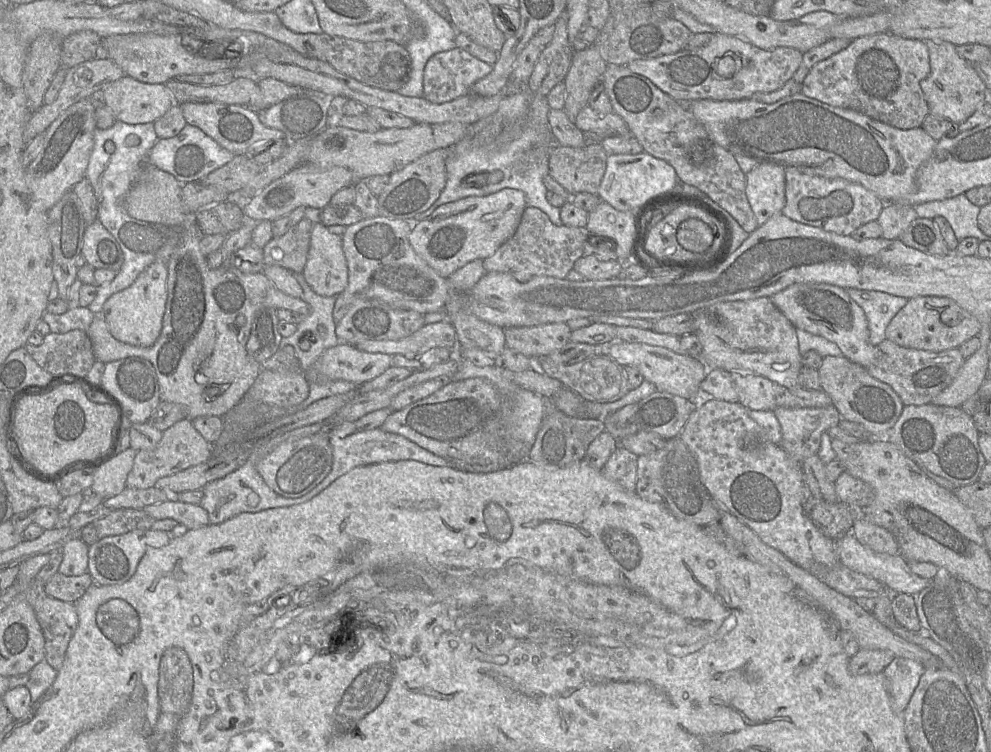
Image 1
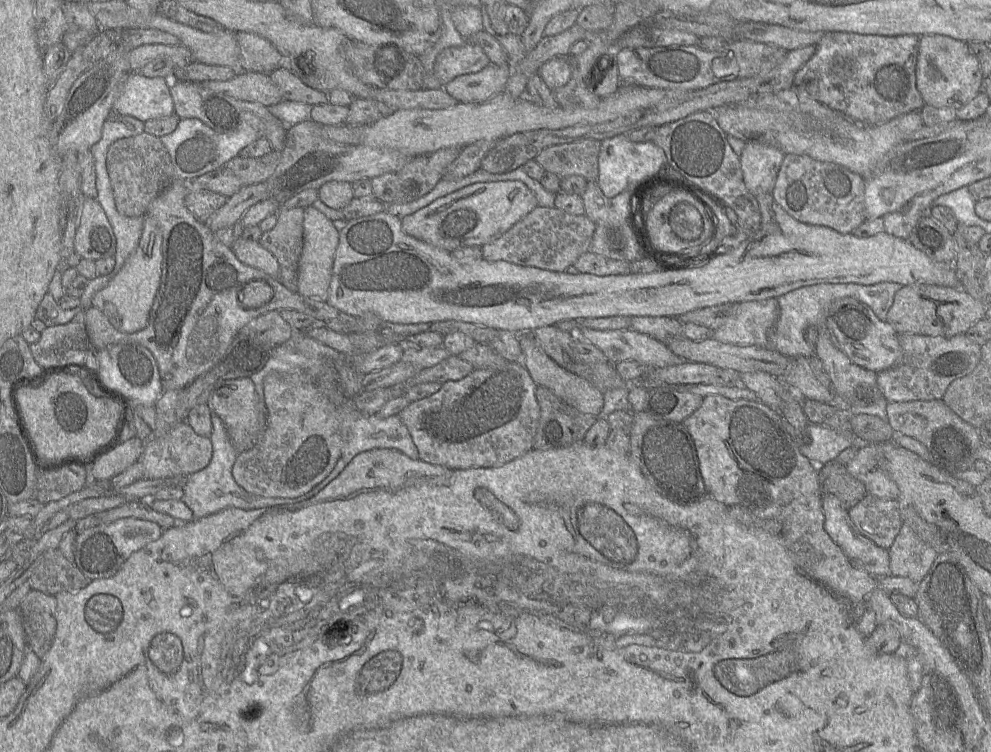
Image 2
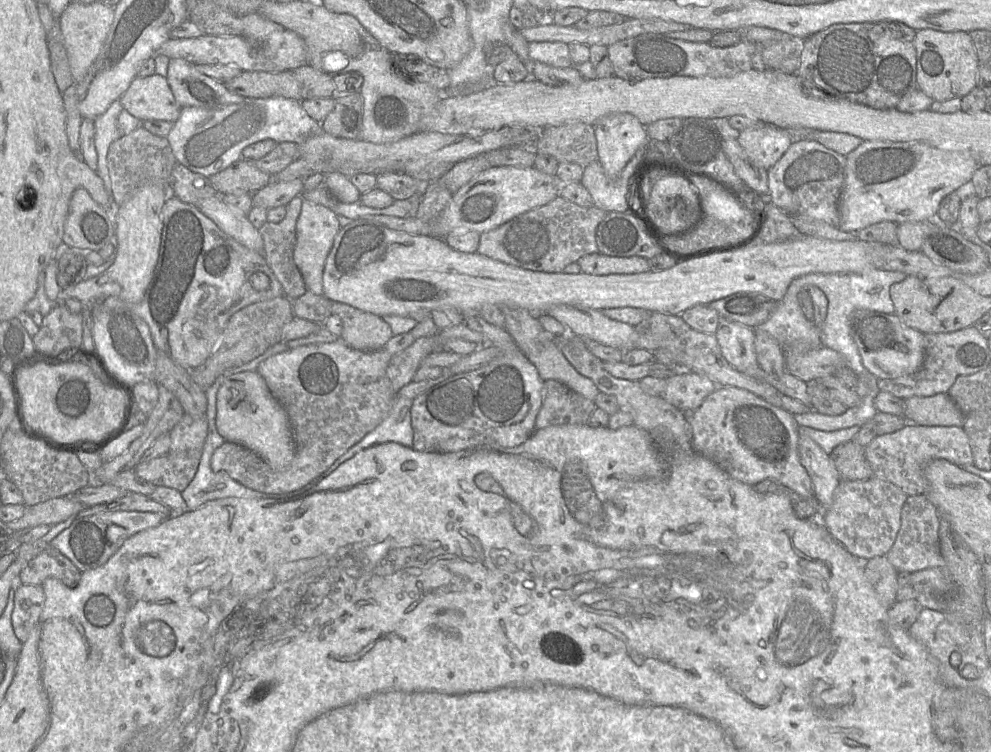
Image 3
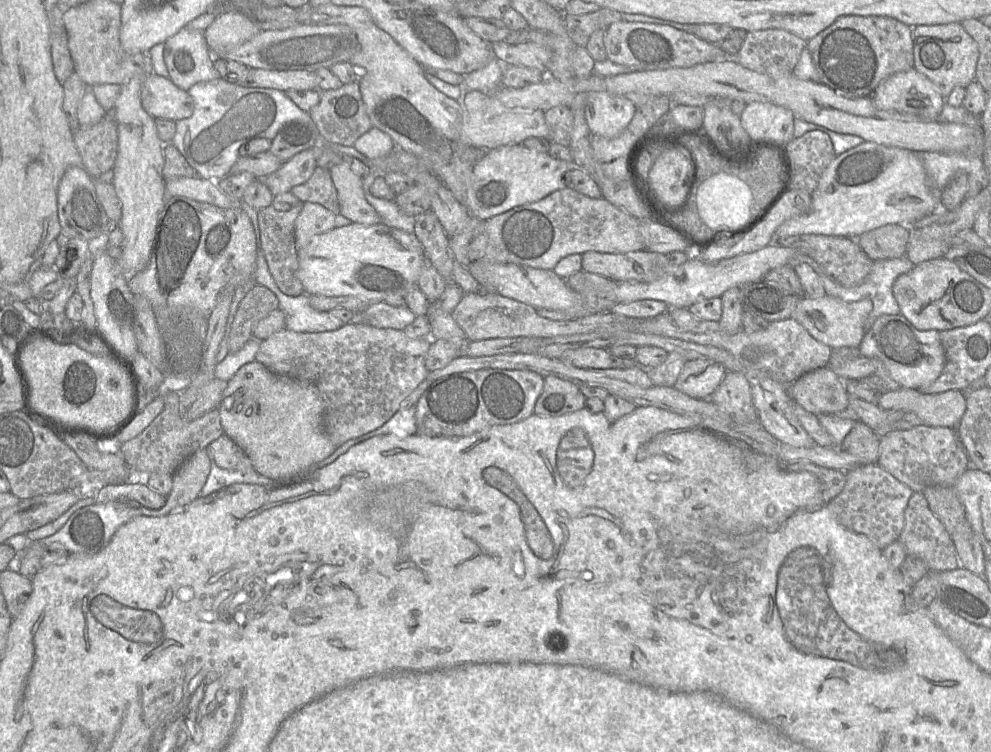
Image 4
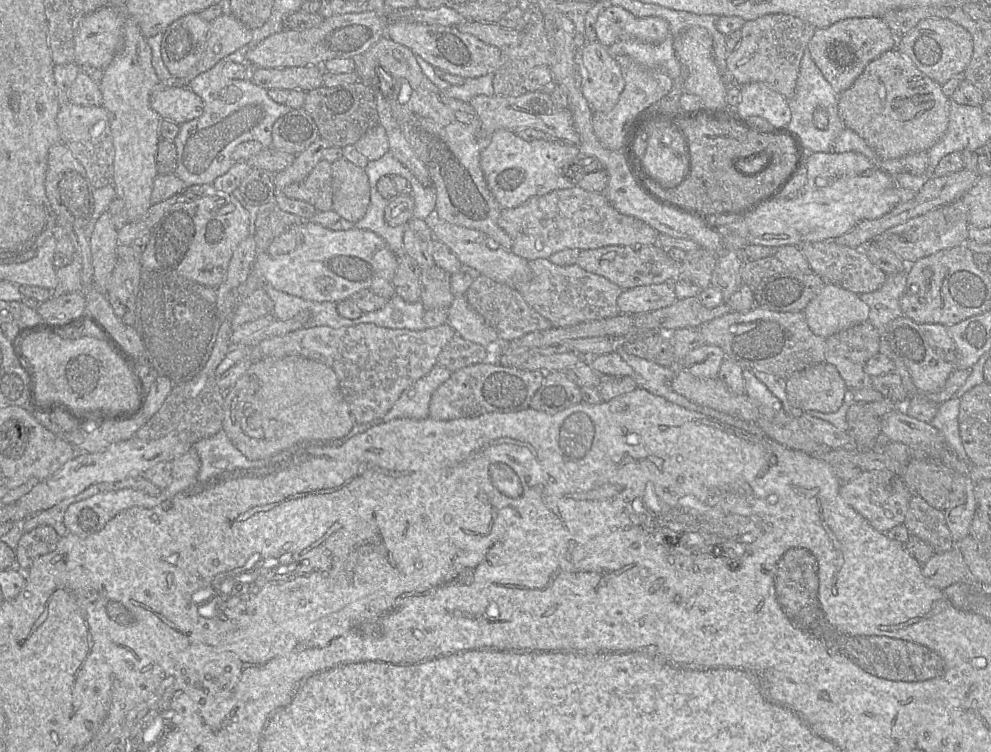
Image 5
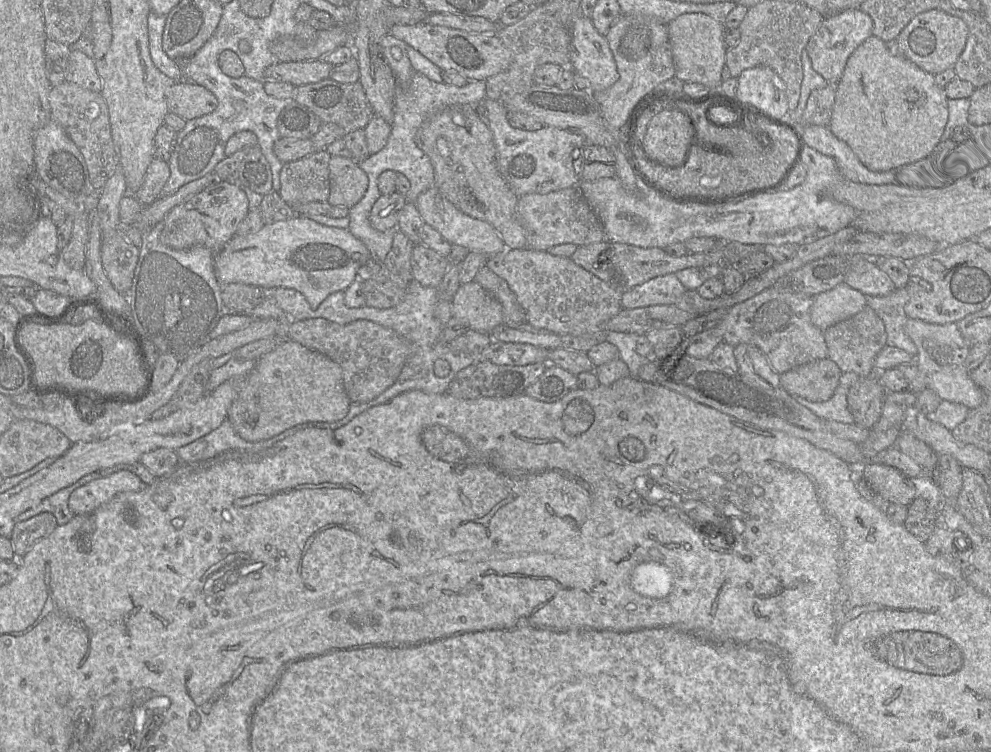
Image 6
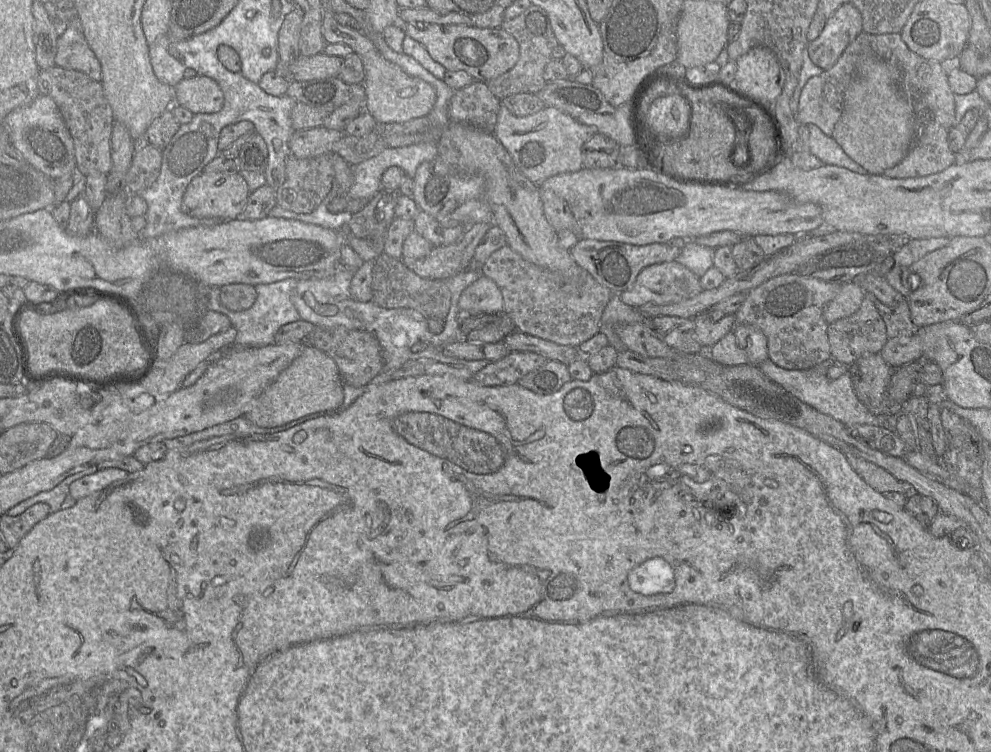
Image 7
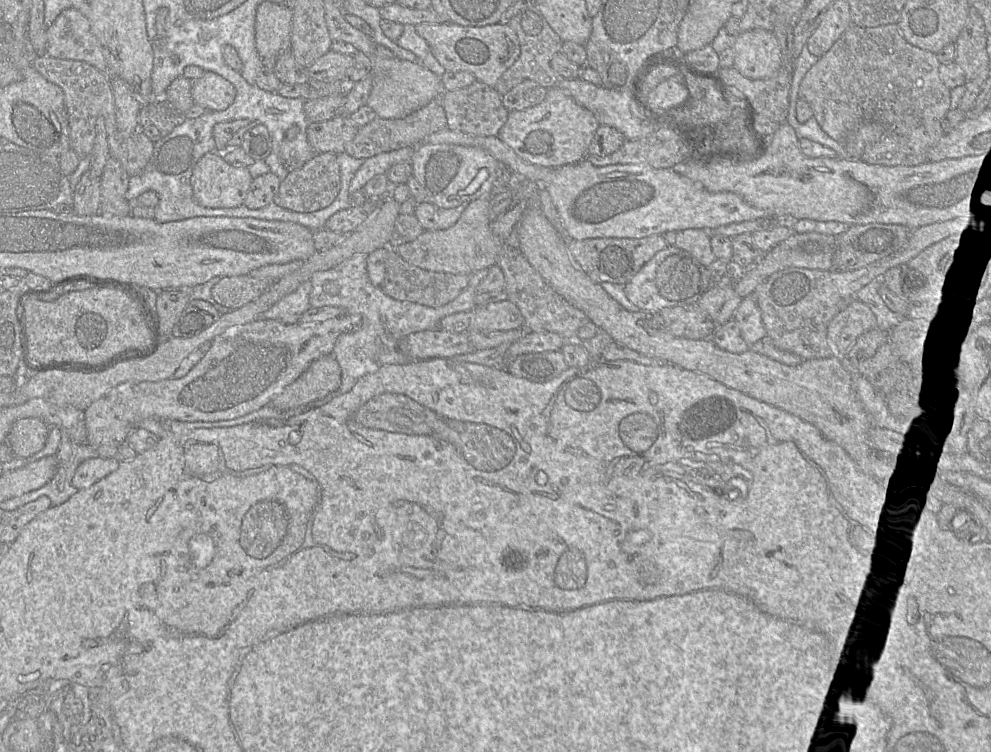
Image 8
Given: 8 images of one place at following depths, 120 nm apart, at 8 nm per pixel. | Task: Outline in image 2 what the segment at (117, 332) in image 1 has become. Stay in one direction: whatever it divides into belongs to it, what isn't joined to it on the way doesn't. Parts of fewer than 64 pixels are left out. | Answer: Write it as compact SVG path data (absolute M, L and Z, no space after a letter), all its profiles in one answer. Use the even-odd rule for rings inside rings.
M145 215L138 247L128 257L123 267L93 299L92 305L101 310L113 327L122 333L135 333L144 329L160 286L162 274L163 235L157 221Z

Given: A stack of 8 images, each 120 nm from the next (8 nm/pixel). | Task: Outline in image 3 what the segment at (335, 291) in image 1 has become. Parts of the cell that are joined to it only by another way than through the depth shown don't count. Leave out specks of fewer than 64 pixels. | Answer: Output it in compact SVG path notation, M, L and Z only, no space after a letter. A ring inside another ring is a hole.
M308 199L302 200L296 227L297 240L294 249L294 261L303 276L307 290L314 294L324 295L323 272L325 262L340 228L337 215L331 209Z

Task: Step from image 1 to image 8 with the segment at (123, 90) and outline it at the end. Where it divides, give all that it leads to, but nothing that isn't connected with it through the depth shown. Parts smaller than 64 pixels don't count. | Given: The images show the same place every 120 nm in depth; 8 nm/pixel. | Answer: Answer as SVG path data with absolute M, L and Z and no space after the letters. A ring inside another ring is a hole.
M205 71L202 77L193 81L191 94L194 105L206 111L224 111L233 103L236 89L219 74Z

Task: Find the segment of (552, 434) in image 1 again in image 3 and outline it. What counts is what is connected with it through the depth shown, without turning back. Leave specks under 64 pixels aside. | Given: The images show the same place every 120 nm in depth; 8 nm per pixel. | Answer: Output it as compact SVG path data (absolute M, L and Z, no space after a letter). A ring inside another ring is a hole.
M557 380L544 381L542 404L535 428L556 425L587 425L595 403Z

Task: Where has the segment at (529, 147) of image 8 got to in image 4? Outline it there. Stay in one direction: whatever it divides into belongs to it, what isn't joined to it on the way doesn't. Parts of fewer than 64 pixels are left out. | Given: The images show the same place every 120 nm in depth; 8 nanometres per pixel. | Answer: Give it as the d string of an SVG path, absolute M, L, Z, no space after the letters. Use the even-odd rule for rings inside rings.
M523 144L490 149L474 166L466 208L471 216L487 221L512 208L537 202L557 190L569 187L573 163L555 159Z

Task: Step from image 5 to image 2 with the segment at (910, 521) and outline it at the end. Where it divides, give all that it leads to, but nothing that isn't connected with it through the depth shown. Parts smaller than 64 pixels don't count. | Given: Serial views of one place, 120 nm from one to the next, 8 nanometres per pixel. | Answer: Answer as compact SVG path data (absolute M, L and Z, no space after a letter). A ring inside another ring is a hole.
M903 523L889 548L891 574L907 577L919 585L928 574L937 555L932 546L921 540L908 524Z

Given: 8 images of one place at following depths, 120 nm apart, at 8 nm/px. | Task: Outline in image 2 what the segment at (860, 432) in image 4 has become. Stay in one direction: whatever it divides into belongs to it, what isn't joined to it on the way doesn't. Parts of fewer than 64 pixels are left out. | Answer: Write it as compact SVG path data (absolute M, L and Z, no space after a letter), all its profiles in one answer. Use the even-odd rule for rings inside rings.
M833 460L818 467L822 496L832 494L850 509L867 494L864 484L847 472L846 465Z

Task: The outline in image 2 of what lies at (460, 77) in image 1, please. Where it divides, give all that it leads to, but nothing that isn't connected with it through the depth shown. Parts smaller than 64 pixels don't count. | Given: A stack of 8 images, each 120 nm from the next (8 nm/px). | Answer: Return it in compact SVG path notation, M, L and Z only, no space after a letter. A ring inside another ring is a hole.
M466 41L461 46L444 49L436 58L434 73L444 88L456 77L479 72L490 63L480 46Z

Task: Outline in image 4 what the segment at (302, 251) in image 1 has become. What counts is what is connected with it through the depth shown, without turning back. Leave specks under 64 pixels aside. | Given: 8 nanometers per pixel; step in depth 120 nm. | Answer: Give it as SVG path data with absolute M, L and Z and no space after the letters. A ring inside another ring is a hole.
M299 202L288 211L276 210L272 204L258 211L261 247L268 264L269 271L278 287L289 296L304 293L302 282L297 276L299 268L298 250L295 244L295 222L303 206Z

